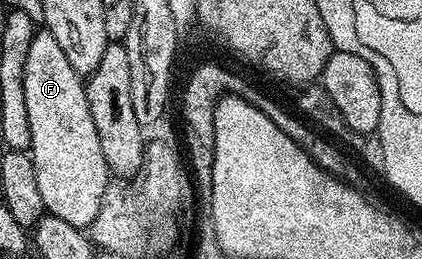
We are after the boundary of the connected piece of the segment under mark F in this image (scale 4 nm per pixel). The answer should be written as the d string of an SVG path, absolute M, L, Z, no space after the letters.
M45 28L36 29L33 44L29 44L29 56L25 56L23 83L25 112L29 112L31 133L29 153L37 172L37 188L41 191L44 211L75 227L87 228L98 216L101 198L109 183L109 171L94 128L93 116L89 112L84 75L78 74L73 64L69 64L69 59L65 57L65 52L61 52L57 40Z

